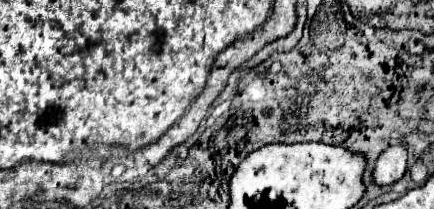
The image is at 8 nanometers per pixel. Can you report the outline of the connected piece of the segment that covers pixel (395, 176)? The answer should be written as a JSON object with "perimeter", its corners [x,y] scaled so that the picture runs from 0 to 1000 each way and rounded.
{"perimeter":[[[896,699],[869,766],[864,794],[864,871],[869,880],[906,880],[915,871],[938,804],[938,718],[929,699]]]}

